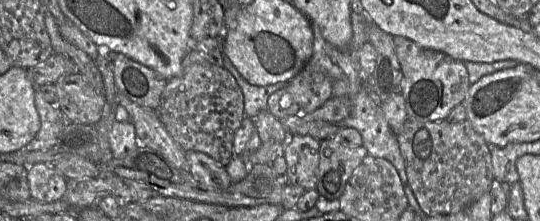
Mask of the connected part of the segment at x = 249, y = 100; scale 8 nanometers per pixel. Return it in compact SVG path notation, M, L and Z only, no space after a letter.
M224 57L223 67L234 76L241 88L244 97L245 116L251 118L256 117L261 111L267 110L268 98L287 84L281 82L267 86L252 85L242 77L227 57Z

